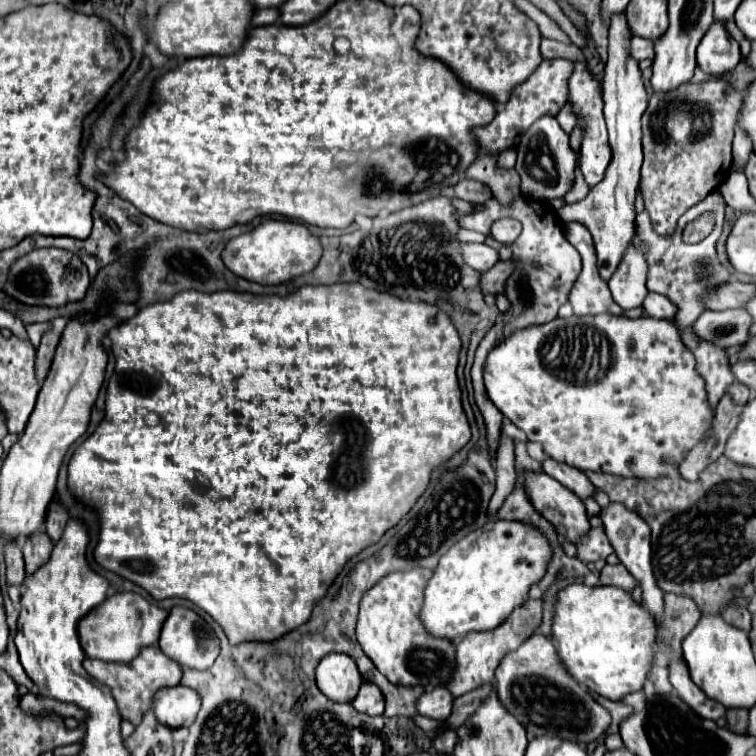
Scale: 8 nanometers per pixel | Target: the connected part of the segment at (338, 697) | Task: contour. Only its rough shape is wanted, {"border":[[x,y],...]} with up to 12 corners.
{"border":[[326,654],[316,668],[322,694],[352,702],[360,672],[348,654]]}

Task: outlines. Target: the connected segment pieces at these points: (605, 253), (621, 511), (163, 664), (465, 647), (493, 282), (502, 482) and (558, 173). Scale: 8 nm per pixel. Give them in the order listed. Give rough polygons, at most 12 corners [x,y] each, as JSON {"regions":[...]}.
{"regions":[[[624,14],[610,22],[602,78],[612,160],[588,196],[582,222],[608,282],[634,238],[648,106]],[[602,508],[610,544],[662,626],[662,596],[650,564],[650,526],[636,510]],[[158,646],[132,662],[84,660],[110,686],[120,716],[138,724],[152,694],[182,668]],[[528,598],[496,630],[466,634],[446,688],[462,696],[494,682],[504,654],[542,620]],[[496,262],[480,274],[482,292],[504,292],[512,262]],[[502,434],[496,470],[496,492],[488,512],[498,514],[516,484],[514,444]],[[556,118],[522,136],[516,172],[526,198],[562,198],[576,154]]]}

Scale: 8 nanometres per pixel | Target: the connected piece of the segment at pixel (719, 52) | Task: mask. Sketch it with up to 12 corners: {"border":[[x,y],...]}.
{"border":[[714,22],[698,44],[698,66],[722,76],[742,62],[738,42]]}

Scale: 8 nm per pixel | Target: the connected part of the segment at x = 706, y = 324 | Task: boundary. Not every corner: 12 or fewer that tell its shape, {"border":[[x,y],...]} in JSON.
{"border":[[706,310],[694,322],[698,338],[730,348],[746,342],[746,310]]}

